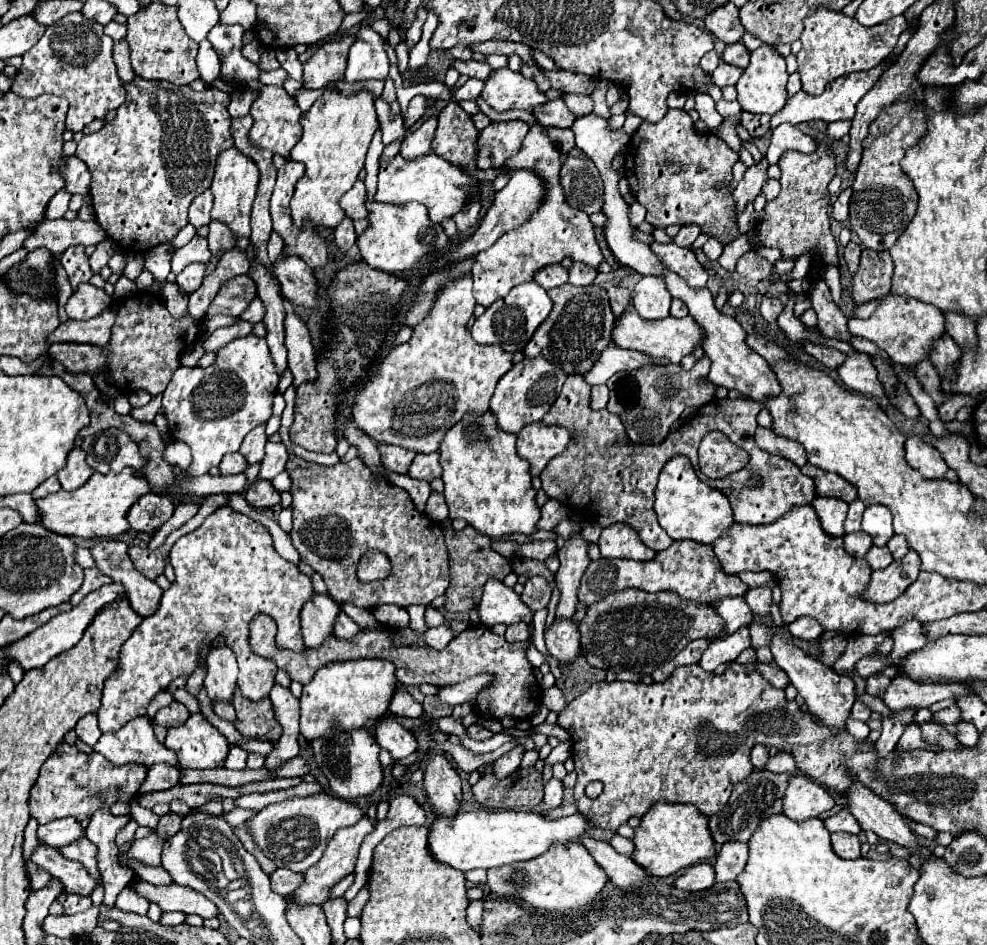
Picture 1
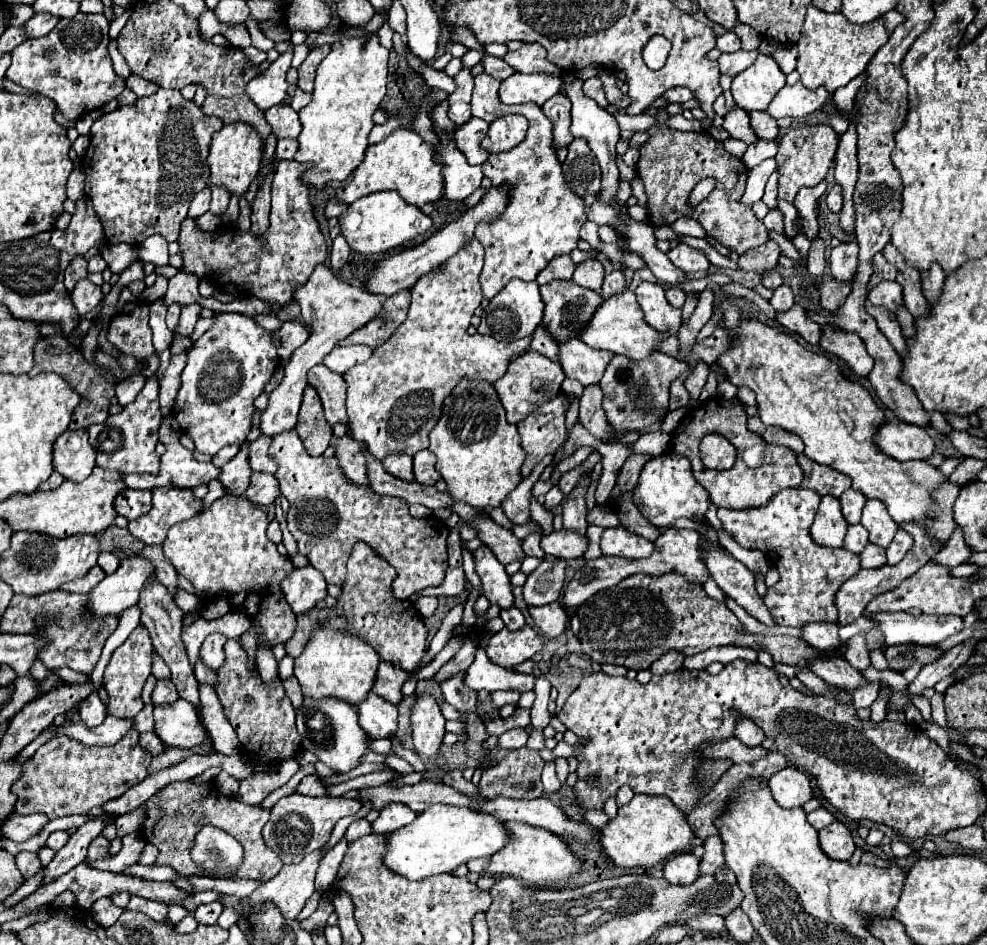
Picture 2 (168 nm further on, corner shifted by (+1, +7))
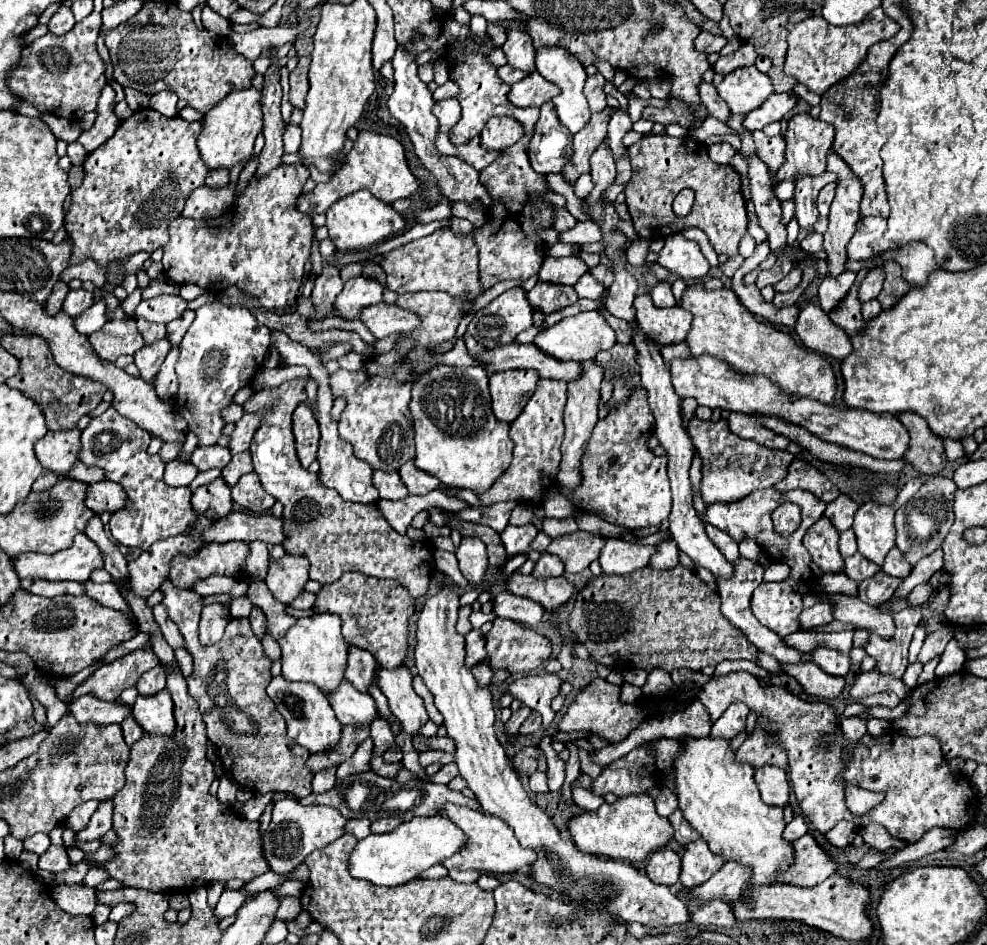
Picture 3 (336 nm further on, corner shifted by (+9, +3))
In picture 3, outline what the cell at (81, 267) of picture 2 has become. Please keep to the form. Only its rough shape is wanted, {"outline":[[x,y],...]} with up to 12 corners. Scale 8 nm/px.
{"outline":[[58,281],[46,299],[44,311],[56,315],[70,287]]}

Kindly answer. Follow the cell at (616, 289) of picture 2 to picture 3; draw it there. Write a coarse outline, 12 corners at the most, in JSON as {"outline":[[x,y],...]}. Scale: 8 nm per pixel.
{"outline":[[602,261],[592,273],[602,285],[614,283],[614,271],[608,261]]}

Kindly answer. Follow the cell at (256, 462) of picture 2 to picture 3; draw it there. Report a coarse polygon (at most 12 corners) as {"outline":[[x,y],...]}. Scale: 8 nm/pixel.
{"outline":[[250,453],[232,455],[222,469],[228,487],[252,471]]}

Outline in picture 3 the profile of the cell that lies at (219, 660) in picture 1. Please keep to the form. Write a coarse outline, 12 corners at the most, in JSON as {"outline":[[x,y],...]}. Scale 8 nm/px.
{"outline":[[222,603],[204,605],[200,643],[220,641],[230,619]]}

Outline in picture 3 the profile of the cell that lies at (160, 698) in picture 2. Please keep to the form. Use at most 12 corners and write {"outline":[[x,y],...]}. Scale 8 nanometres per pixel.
{"outline":[[160,665],[142,673],[136,683],[140,695],[154,695],[166,687]]}

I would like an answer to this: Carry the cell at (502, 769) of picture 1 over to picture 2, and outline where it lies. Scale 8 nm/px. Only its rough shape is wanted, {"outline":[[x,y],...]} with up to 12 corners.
{"outline":[[510,729],[498,737],[502,751],[522,749],[528,735]]}

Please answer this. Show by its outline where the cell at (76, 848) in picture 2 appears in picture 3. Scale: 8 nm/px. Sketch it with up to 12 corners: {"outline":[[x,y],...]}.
{"outline":[[112,799],[102,801],[76,841],[92,841],[112,829]]}

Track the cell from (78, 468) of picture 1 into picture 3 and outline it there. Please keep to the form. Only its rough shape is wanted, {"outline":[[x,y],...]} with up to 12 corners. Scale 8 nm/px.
{"outline":[[78,429],[48,431],[34,453],[42,467],[70,471],[78,461]]}

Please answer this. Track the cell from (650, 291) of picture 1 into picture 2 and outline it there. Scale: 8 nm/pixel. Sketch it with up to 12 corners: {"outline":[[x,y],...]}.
{"outline":[[642,281],[634,293],[646,323],[680,329],[682,311],[662,285]]}

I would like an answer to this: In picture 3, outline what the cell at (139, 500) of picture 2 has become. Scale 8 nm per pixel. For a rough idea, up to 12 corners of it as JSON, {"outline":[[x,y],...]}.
{"outline":[[112,481],[90,483],[84,499],[94,513],[118,511],[126,493]]}

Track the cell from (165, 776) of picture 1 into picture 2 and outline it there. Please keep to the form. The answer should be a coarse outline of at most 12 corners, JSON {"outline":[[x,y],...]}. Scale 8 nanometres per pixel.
{"outline":[[142,733],[140,745],[154,759],[166,751],[154,733]]}

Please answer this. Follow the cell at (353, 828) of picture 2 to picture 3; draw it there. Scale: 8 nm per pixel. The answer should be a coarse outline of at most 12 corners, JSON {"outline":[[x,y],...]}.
{"outline":[[444,817],[360,839],[354,879],[396,887],[462,849]]}

